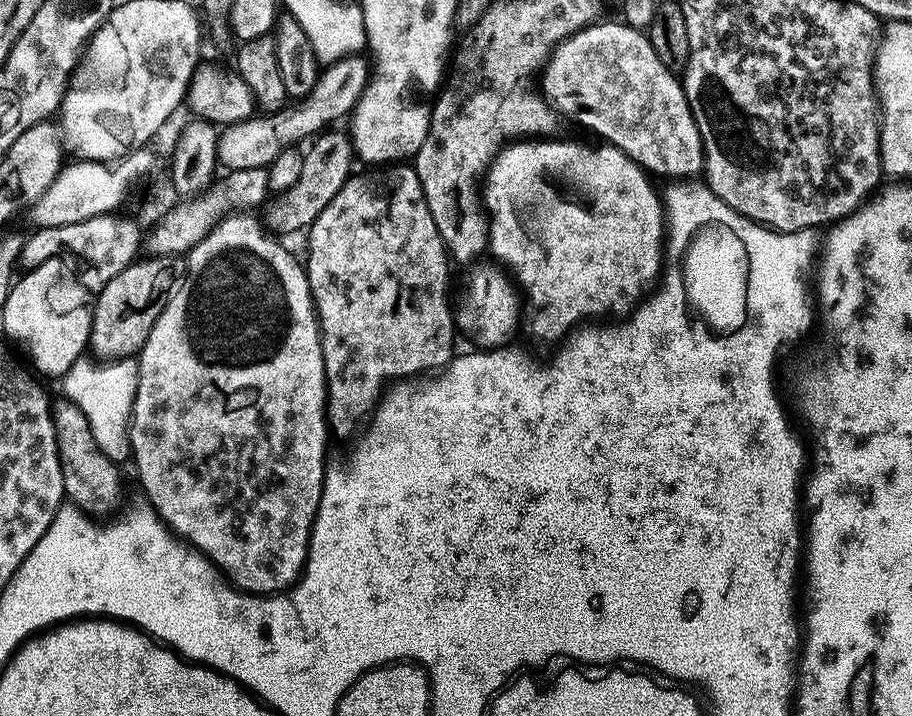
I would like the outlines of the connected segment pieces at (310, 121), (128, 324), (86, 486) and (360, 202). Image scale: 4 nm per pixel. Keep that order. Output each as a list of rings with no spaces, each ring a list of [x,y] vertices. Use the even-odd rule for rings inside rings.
[[[360,54],[349,55],[339,63],[331,65],[319,77],[308,96],[305,96],[295,106],[285,106],[271,114],[256,114],[251,120],[243,120],[237,124],[229,124],[220,132],[220,141],[216,151],[216,159],[225,169],[237,172],[251,168],[267,168],[282,154],[282,150],[299,145],[299,140],[315,137],[329,126],[335,125],[349,115],[360,101],[360,95],[367,87],[370,79],[370,64],[363,60]]]
[[[152,256],[143,260],[137,259],[127,264],[119,274],[110,278],[95,297],[96,304],[91,305],[92,309],[92,339],[90,348],[97,357],[108,360],[119,360],[121,358],[132,358],[143,348],[154,322],[160,317],[160,312],[173,288],[176,287],[182,276],[182,268],[175,264],[172,256]]]
[[[69,400],[57,401],[53,407],[55,434],[59,448],[60,465],[63,472],[65,497],[81,511],[99,516],[117,508],[120,496],[119,465],[106,457],[94,440],[90,422],[82,410]]]
[[[393,162],[387,166],[376,166],[371,170],[364,171],[368,172],[359,173],[357,171],[349,177],[340,192],[335,194],[333,201],[318,214],[316,220],[307,229],[308,260],[306,259],[306,271],[308,273],[308,285],[312,291],[312,302],[316,306],[316,314],[320,322],[320,341],[324,347],[324,369],[328,379],[326,412],[333,425],[341,424],[344,428],[354,427],[364,415],[367,417],[379,405],[382,393],[385,391],[384,383],[387,380],[400,382],[408,378],[404,376],[416,376],[419,372],[433,371],[432,373],[435,373],[437,370],[447,368],[454,359],[452,347],[456,344],[456,336],[458,337],[454,308],[453,305],[448,305],[448,264],[450,265],[450,257],[442,238],[438,234],[438,226],[434,226],[434,218],[432,217],[434,210],[426,202],[422,182],[418,178],[415,167],[404,162]]]

